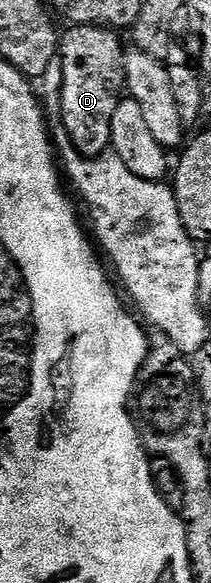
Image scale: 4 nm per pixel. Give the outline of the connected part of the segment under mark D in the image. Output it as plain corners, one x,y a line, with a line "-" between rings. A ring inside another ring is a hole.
77,26
64,30
58,57
62,64
62,88
58,91
60,114
73,147
85,156
99,156
112,145
110,124
126,90
126,49
115,29
107,26

